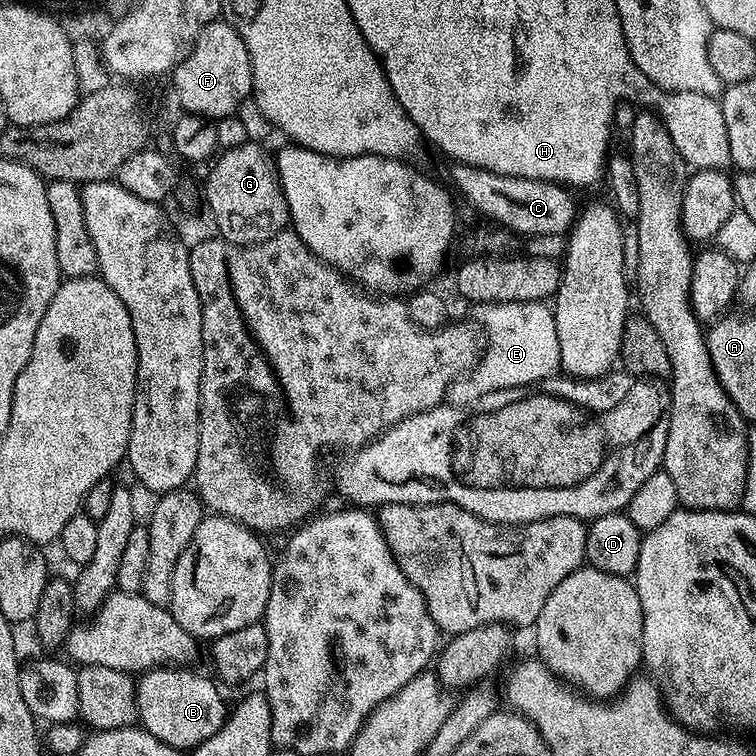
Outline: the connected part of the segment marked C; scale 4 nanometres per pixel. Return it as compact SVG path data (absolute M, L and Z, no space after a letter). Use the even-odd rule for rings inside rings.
M469 164L451 165L448 176L452 179L451 187L464 195L464 200L472 208L477 208L488 220L493 220L493 225L507 230L517 237L520 236L560 236L571 229L576 222L578 207L572 201L573 193L563 184L554 184L551 180L531 180L530 178L518 178L517 176L507 176L506 174L494 174L485 168L475 168Z

